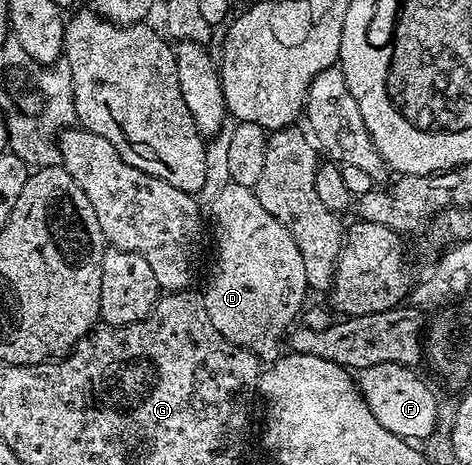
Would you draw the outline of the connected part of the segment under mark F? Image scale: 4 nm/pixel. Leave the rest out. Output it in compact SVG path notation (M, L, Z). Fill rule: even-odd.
M381 363L363 367L357 372L358 392L364 397L372 417L388 429L407 441L425 441L429 435L439 430L438 399L434 391L417 375L414 367L405 367L395 363Z

